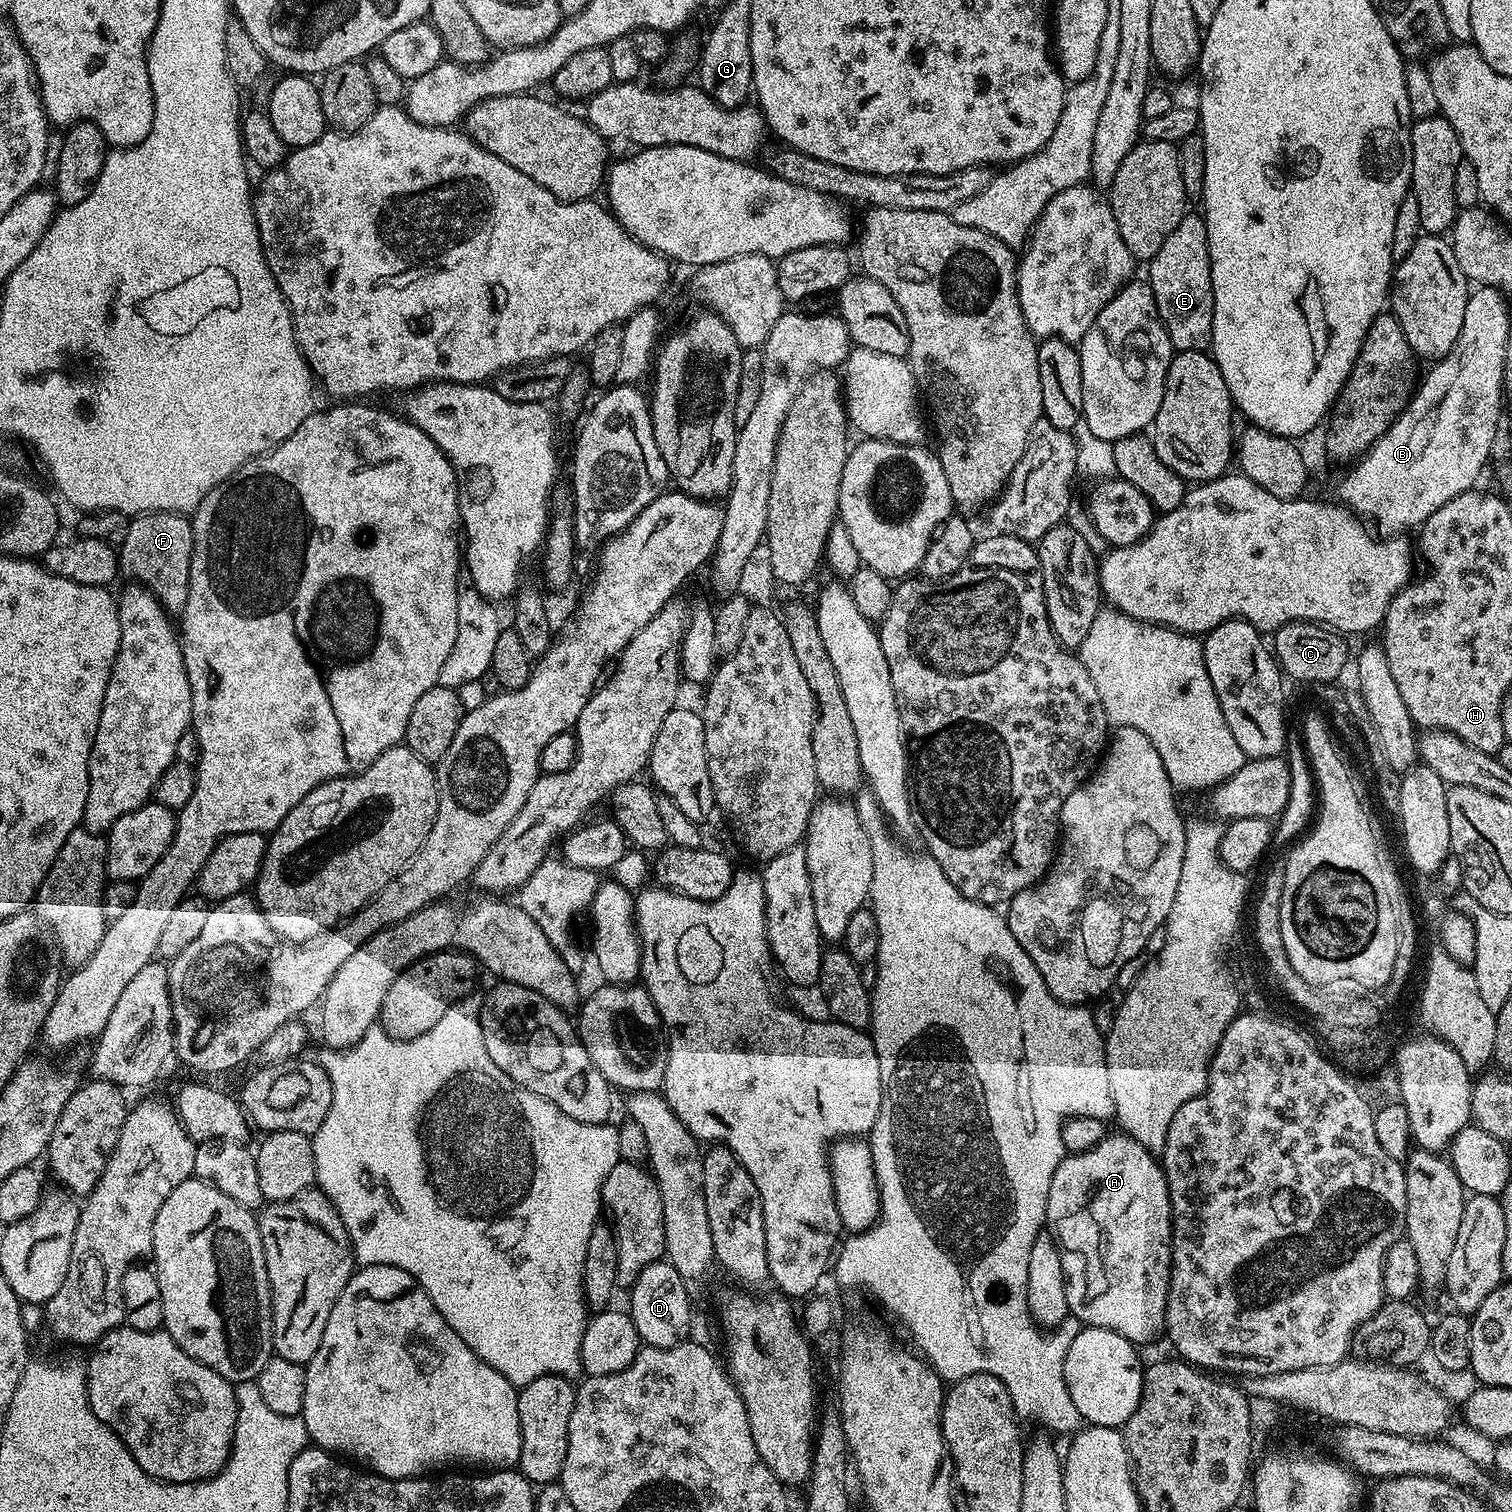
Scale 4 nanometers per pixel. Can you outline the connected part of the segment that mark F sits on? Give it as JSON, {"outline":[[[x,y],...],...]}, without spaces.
{"outline":[[[141,512],[129,519],[126,538],[118,546],[119,575],[133,585],[147,588],[168,614],[184,608],[192,555],[192,522],[178,512]]]}

